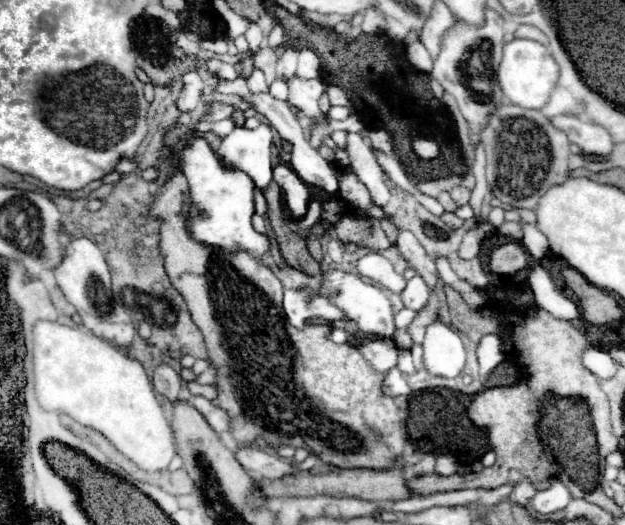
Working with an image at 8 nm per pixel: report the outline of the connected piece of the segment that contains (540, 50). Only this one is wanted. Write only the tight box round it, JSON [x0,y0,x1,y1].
[498,38,558,110]

